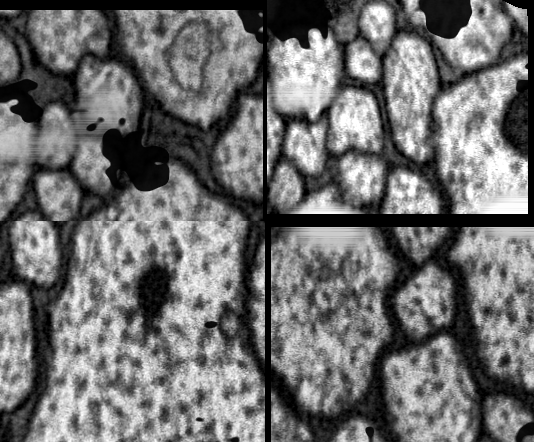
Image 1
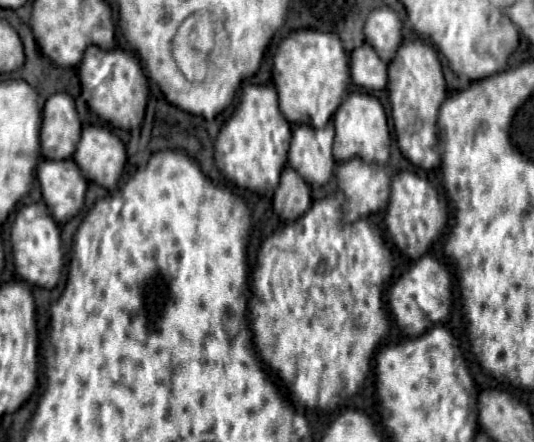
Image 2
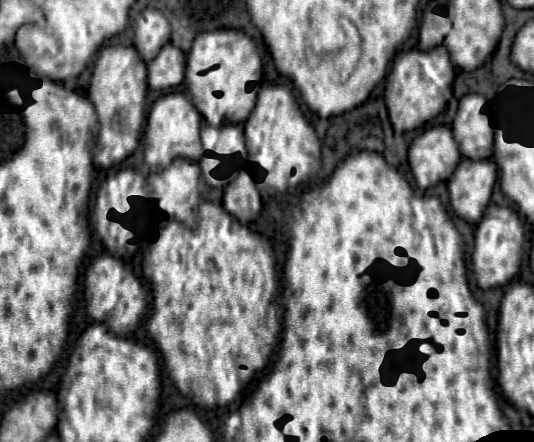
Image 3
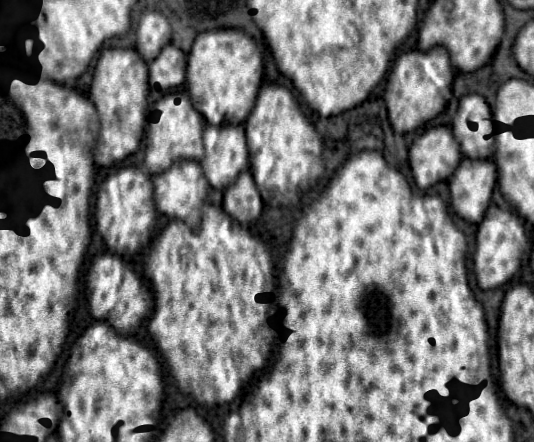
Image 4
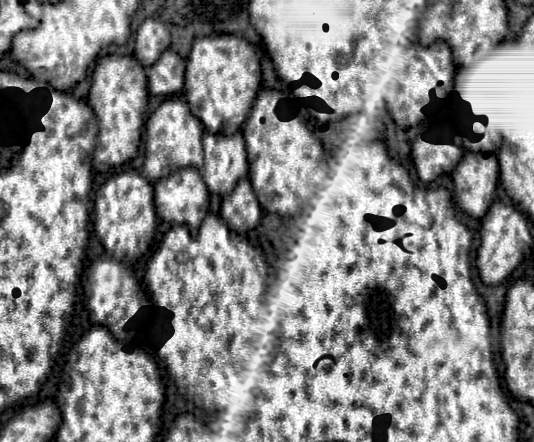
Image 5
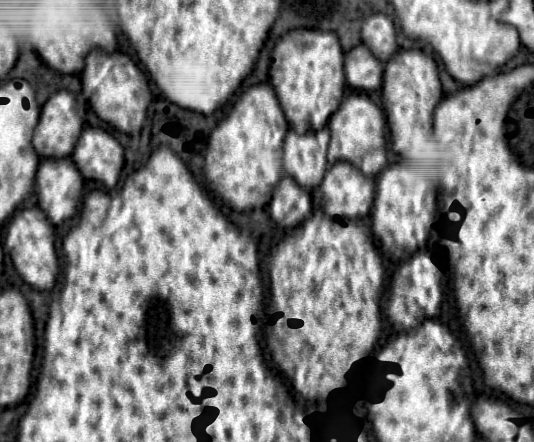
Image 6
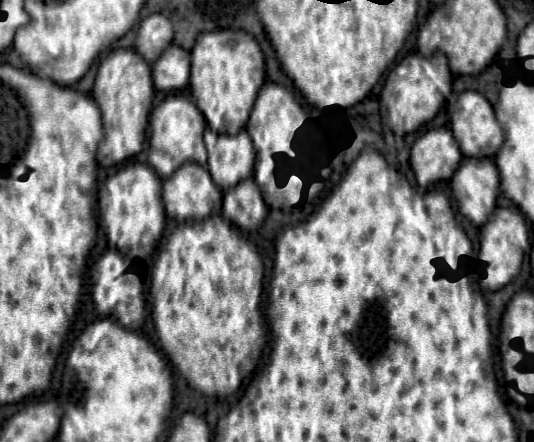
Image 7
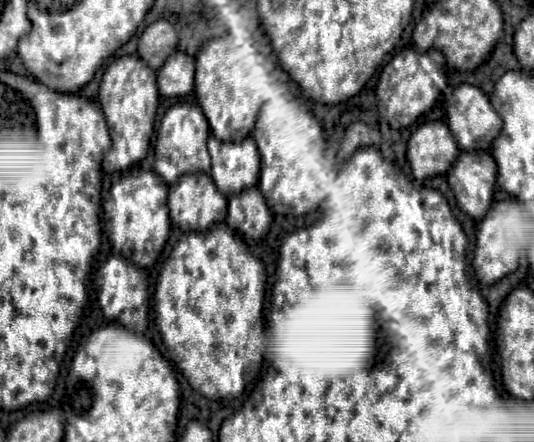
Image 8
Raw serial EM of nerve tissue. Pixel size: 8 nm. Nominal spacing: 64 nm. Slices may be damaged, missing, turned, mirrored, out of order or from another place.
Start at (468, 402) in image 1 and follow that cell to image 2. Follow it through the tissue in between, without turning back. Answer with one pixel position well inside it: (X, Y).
(431, 416)

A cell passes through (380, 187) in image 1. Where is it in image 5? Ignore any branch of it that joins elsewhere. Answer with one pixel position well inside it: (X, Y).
(183, 198)

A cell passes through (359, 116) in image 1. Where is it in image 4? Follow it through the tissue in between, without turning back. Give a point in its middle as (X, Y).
(175, 132)

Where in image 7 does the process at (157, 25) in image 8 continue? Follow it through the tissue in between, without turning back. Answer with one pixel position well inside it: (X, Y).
(156, 33)

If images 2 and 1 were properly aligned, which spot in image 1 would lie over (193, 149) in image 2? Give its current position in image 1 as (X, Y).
(189, 159)

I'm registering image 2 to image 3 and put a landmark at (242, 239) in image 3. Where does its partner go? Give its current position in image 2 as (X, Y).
(291, 239)

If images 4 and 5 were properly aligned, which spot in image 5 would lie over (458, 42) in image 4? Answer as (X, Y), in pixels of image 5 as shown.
(460, 36)

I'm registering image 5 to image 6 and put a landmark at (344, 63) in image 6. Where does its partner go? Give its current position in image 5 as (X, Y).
(187, 69)

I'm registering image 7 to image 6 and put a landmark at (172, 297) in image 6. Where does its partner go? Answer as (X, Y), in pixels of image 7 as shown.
(361, 297)

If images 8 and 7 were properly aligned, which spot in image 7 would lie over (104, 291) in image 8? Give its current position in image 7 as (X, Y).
(100, 285)

